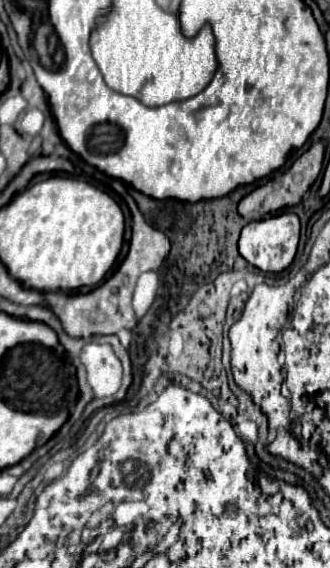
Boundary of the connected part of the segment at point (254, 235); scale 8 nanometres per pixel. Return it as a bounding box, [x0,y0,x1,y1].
[239,213,299,273]

